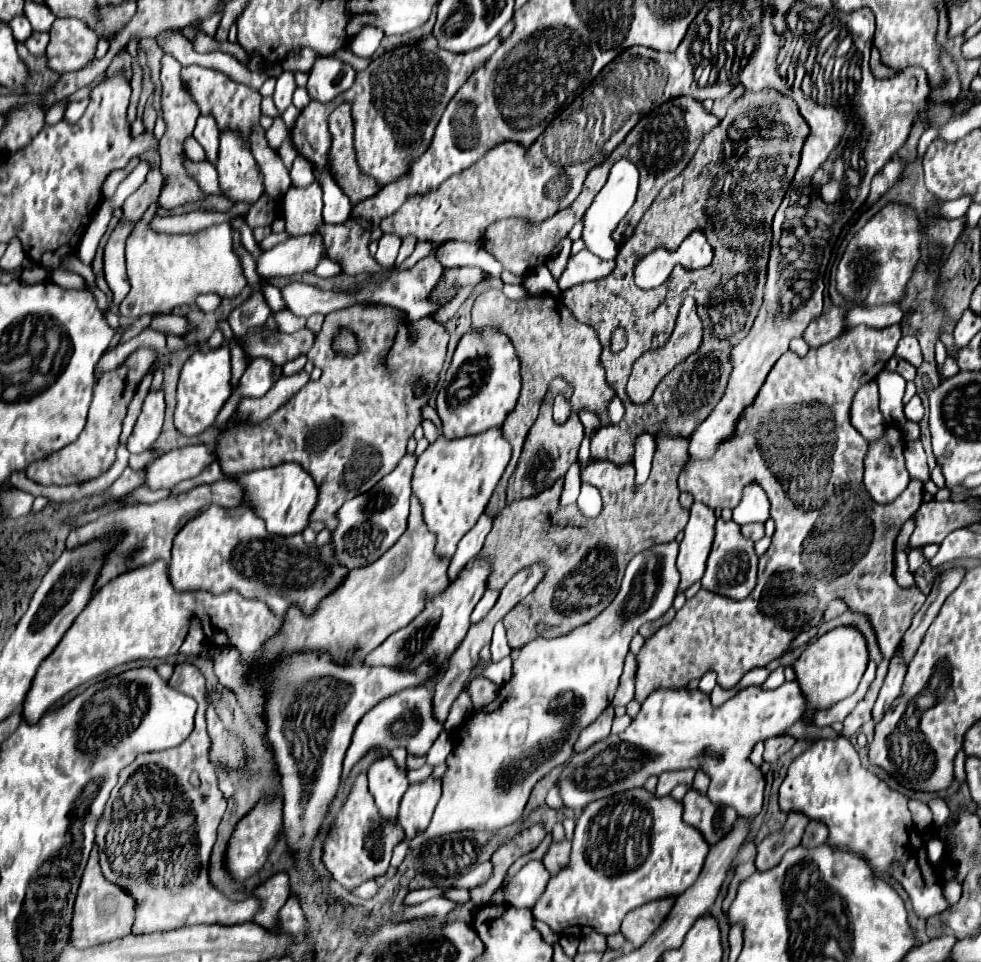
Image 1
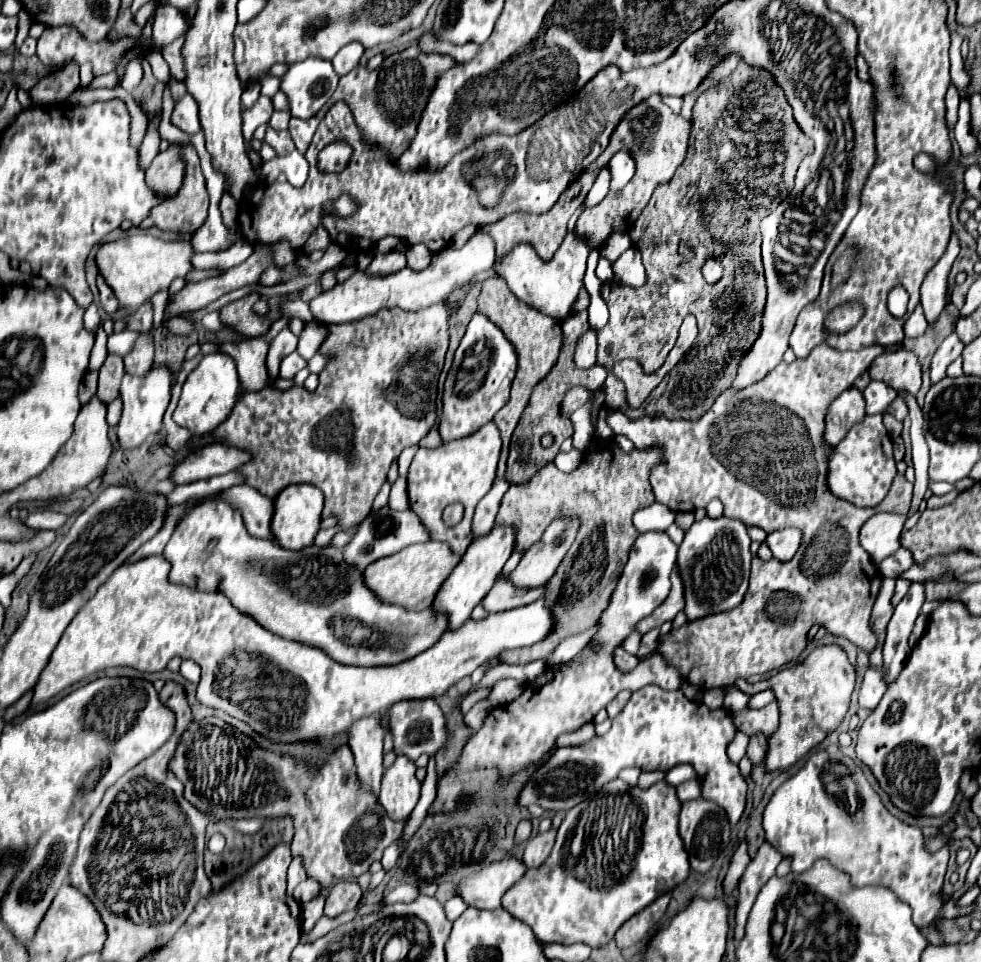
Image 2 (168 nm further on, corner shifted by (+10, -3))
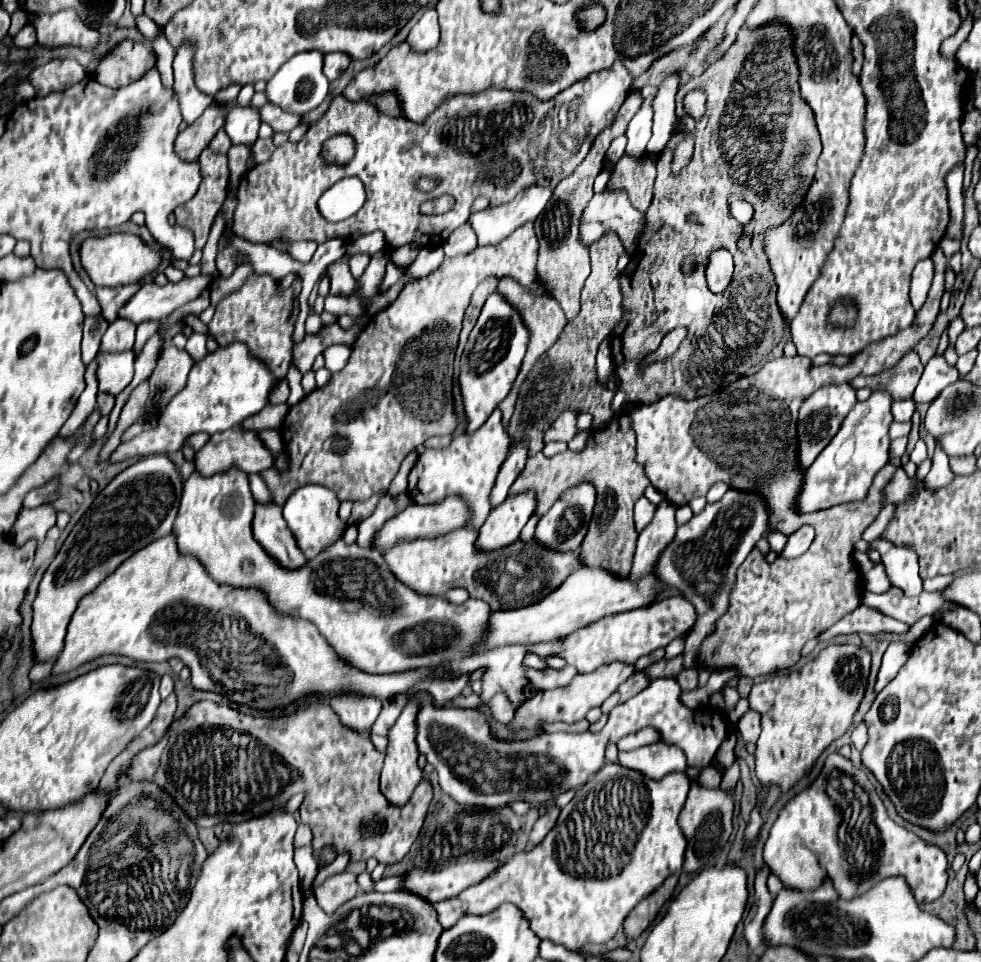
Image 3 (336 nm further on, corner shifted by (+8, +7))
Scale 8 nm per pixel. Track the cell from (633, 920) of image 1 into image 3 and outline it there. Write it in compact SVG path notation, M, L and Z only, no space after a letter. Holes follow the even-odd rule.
M678 874L668 876L666 882L662 884L662 888L654 890L654 894L650 894L650 896L646 896L646 900L642 900L642 904L638 904L638 908L634 908L630 912L630 916L626 916L624 932L626 932L628 938L638 938L654 922L660 908L672 896L672 892L676 888L676 882L678 882Z

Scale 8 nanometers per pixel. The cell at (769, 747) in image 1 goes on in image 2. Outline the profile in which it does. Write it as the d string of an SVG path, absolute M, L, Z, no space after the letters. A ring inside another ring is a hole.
M760 734L752 736L750 738L750 744L748 744L748 758L752 764L762 764L766 760L766 754L768 754L768 740Z

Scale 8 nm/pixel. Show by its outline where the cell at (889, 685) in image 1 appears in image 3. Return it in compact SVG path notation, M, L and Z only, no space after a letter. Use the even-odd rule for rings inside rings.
M894 546L882 556L882 564L892 586L900 586L908 596L918 596L922 592L922 578L918 576L916 552L902 546Z

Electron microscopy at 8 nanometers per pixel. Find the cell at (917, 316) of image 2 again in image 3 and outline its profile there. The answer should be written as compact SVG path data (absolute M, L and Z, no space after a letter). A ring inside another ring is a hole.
M926 258L926 260L920 260L914 270L912 270L912 284L910 284L910 300L912 300L912 306L916 310L922 308L922 304L926 302L926 296L928 296L928 290L930 290L930 284L932 284L932 274L934 274L934 266L932 266L932 260Z

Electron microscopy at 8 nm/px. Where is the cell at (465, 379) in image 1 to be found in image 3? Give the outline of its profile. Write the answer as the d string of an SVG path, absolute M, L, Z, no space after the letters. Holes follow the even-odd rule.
M492 292L482 308L482 314L468 338L466 350L460 360L460 388L464 398L464 410L468 416L466 432L478 430L494 412L494 408L510 394L514 380L520 372L522 358L526 354L528 340L530 332L520 312L500 292Z

